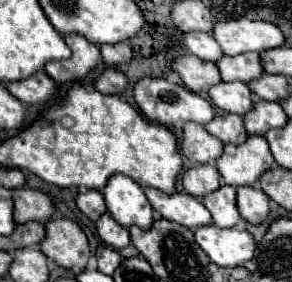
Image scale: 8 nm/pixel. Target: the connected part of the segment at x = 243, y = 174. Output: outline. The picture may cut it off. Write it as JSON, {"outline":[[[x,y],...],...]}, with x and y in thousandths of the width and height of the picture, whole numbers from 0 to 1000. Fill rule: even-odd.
{"outline":[[[853,479],[825,514],[764,514],[743,599],[777,656],[880,663],[887,628],[942,592],[935,550],[901,479]]]}

